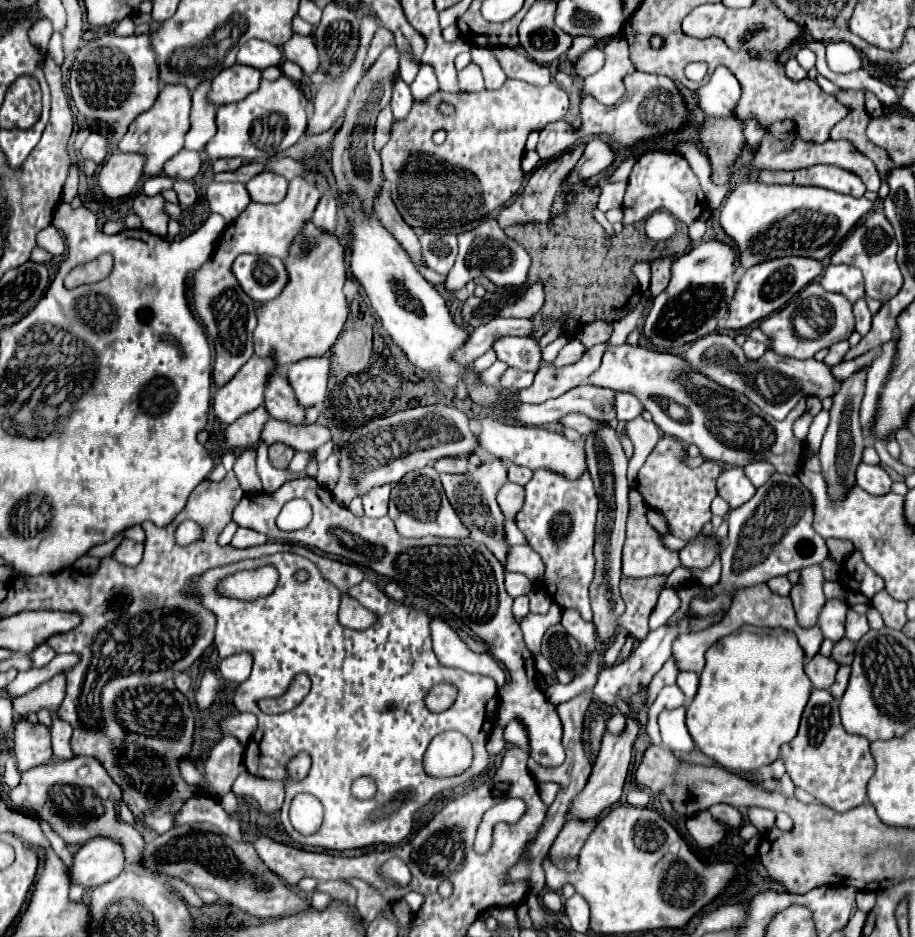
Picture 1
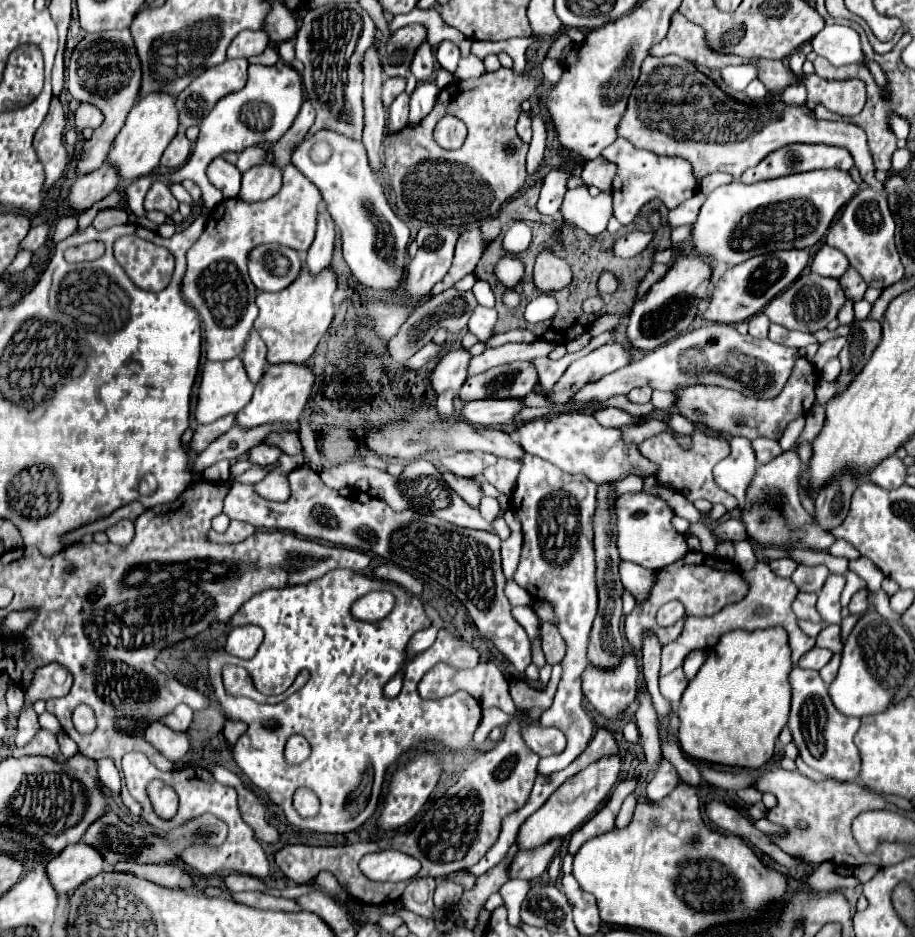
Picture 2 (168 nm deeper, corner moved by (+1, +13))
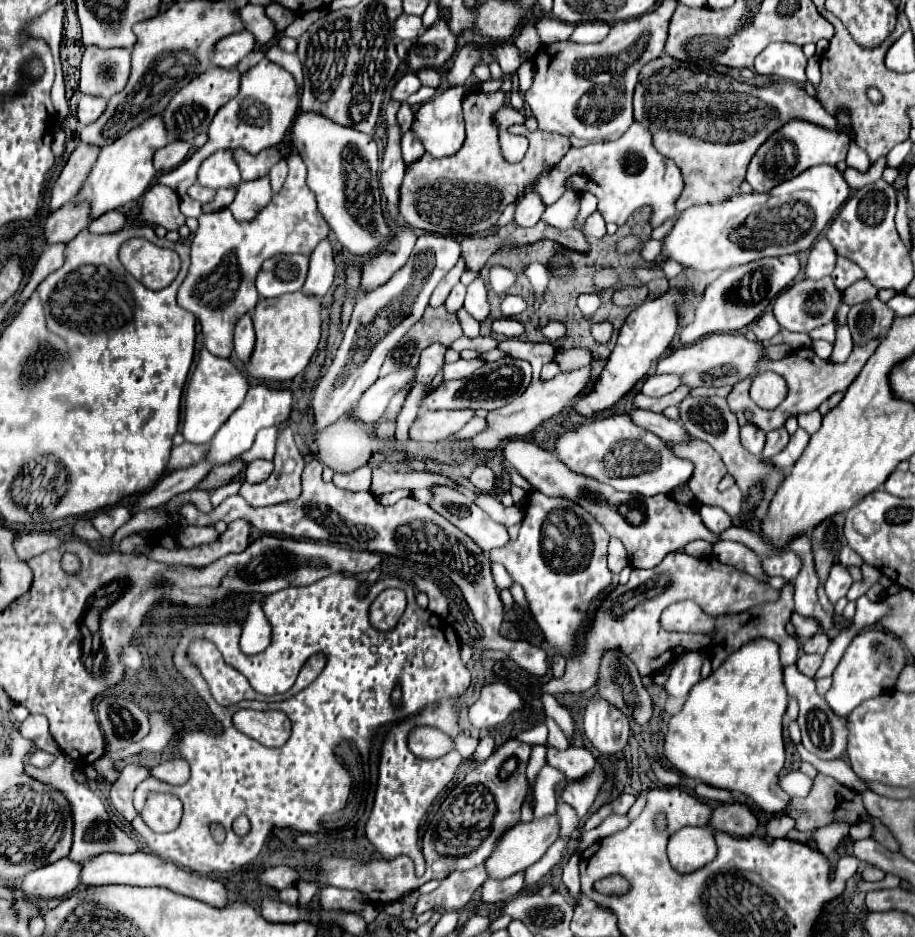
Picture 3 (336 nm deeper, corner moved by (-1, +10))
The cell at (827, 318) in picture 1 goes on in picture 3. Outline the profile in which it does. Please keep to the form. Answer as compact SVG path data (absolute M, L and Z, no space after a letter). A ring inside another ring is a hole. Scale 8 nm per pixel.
M825 277L819 281L801 279L801 281L791 283L787 289L783 289L779 293L777 301L773 303L773 313L783 329L797 331L797 333L809 333L809 331L829 323L835 317L839 303L841 303L841 291L833 285L831 277Z

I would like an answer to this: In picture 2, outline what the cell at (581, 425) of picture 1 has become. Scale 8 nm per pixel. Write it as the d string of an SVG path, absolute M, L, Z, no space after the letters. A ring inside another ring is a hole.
M599 408L599 410L593 410L591 414L593 414L593 418L601 426L613 426L613 428L617 428L617 426L623 426L623 424L635 424L637 422L633 416L625 414L619 408Z

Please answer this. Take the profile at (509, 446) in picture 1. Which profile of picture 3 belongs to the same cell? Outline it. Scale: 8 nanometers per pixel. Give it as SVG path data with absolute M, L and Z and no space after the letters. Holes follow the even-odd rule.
M611 415L577 423L573 431L567 431L557 439L555 447L559 459L571 471L609 483L619 491L641 493L647 497L659 493L671 495L679 487L685 487L693 475L693 463L689 459L677 457L661 437L635 425L631 415Z

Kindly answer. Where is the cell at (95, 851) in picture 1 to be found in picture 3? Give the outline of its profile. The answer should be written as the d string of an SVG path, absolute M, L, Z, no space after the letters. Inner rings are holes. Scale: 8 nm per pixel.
M71 859L45 865L27 873L21 881L25 899L61 899L81 885L81 865Z

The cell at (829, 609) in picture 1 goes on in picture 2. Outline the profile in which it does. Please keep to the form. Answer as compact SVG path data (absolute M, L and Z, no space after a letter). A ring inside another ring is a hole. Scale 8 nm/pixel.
M831 574L821 592L819 592L819 600L817 600L817 610L823 618L825 624L841 624L841 592L845 588L845 576L835 576Z

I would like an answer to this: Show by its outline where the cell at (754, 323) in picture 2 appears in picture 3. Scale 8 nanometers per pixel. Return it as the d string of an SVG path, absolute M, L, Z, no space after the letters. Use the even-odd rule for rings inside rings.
M767 309L767 311L765 311L761 317L757 317L757 321L753 321L753 325L751 325L751 331L757 335L759 341L771 339L773 335L777 335L779 329L781 329L781 327L779 327L777 319L773 317L773 311L771 311L771 309Z

